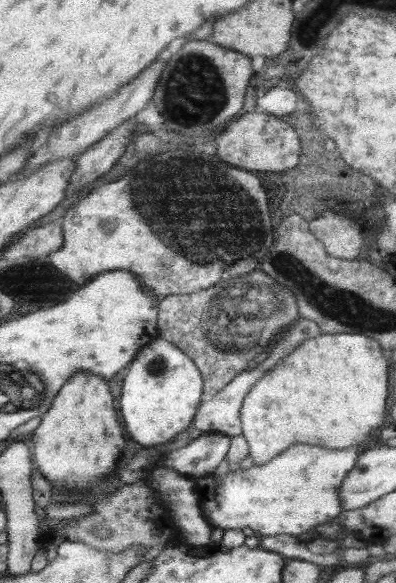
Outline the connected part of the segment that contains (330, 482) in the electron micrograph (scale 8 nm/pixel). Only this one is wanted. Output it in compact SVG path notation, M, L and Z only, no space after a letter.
M296 443L262 465L252 464L246 469L230 468L222 478L215 478L215 473L212 473L205 480L214 479L214 501L208 506L200 501L204 519L210 527L218 527L221 530L248 528L252 529L256 536L304 535L334 519L341 512L338 488L360 452L360 449L354 447L332 450L318 445Z

